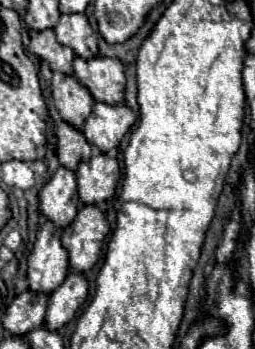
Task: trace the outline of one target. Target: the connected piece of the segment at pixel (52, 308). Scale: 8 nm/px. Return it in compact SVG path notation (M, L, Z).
M70 272L68 278L64 280L64 284L50 294L44 324L48 324L48 328L52 328L52 332L56 332L64 324L68 324L74 318L76 310L84 304L86 296L88 296L86 278L78 272Z

